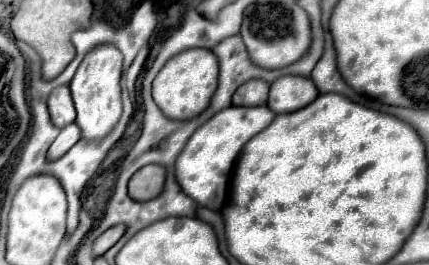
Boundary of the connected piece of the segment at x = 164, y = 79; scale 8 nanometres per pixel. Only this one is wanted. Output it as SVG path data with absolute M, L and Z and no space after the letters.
M209 49L181 51L175 57L171 57L157 73L153 81L153 101L169 119L177 119L177 121L193 119L209 105L213 91L217 89L217 75L219 75L219 63L213 51Z

